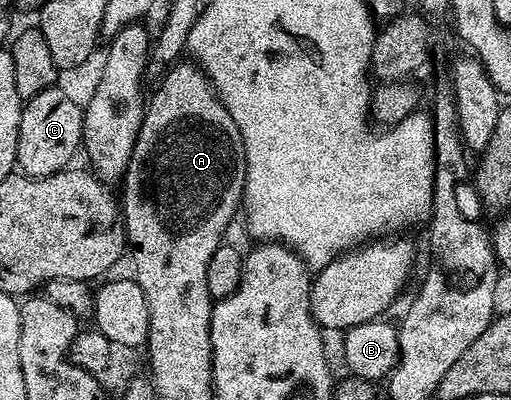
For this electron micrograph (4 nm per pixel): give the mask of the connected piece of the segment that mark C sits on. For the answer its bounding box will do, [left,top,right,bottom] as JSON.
[16,87,84,177]

